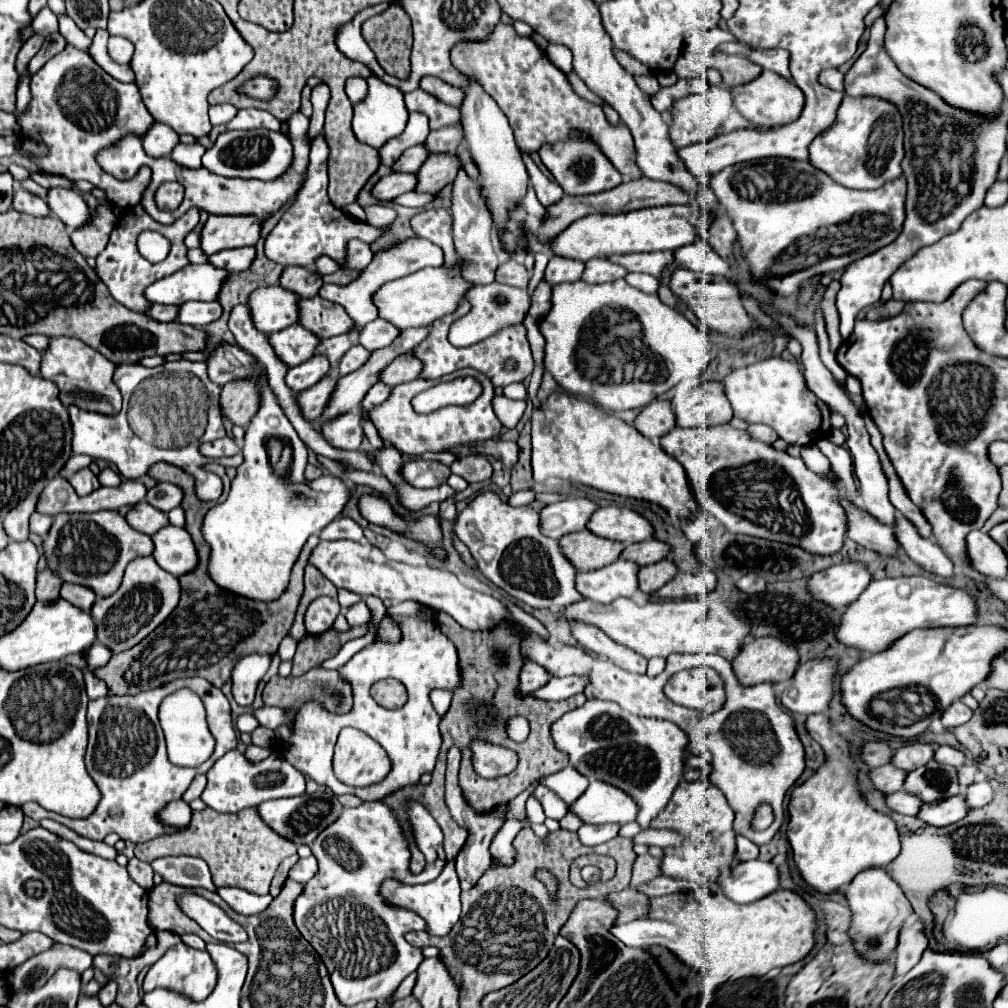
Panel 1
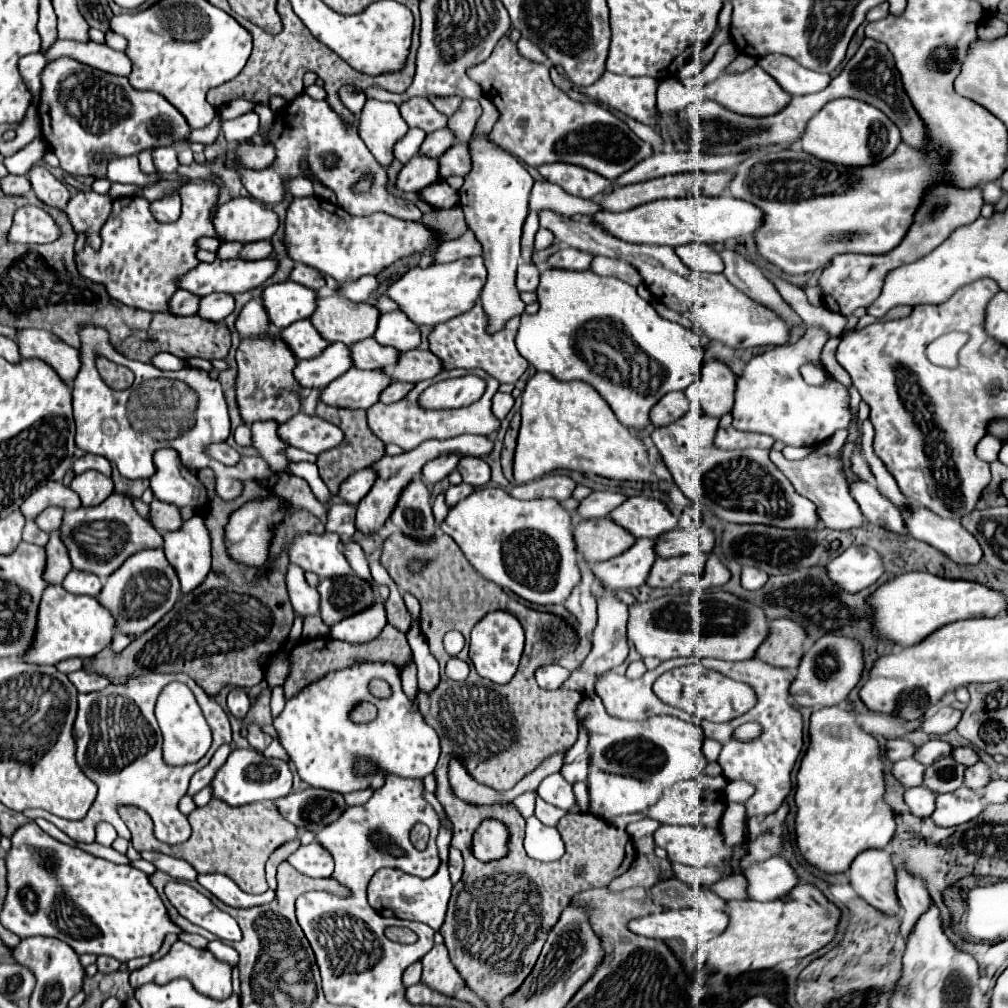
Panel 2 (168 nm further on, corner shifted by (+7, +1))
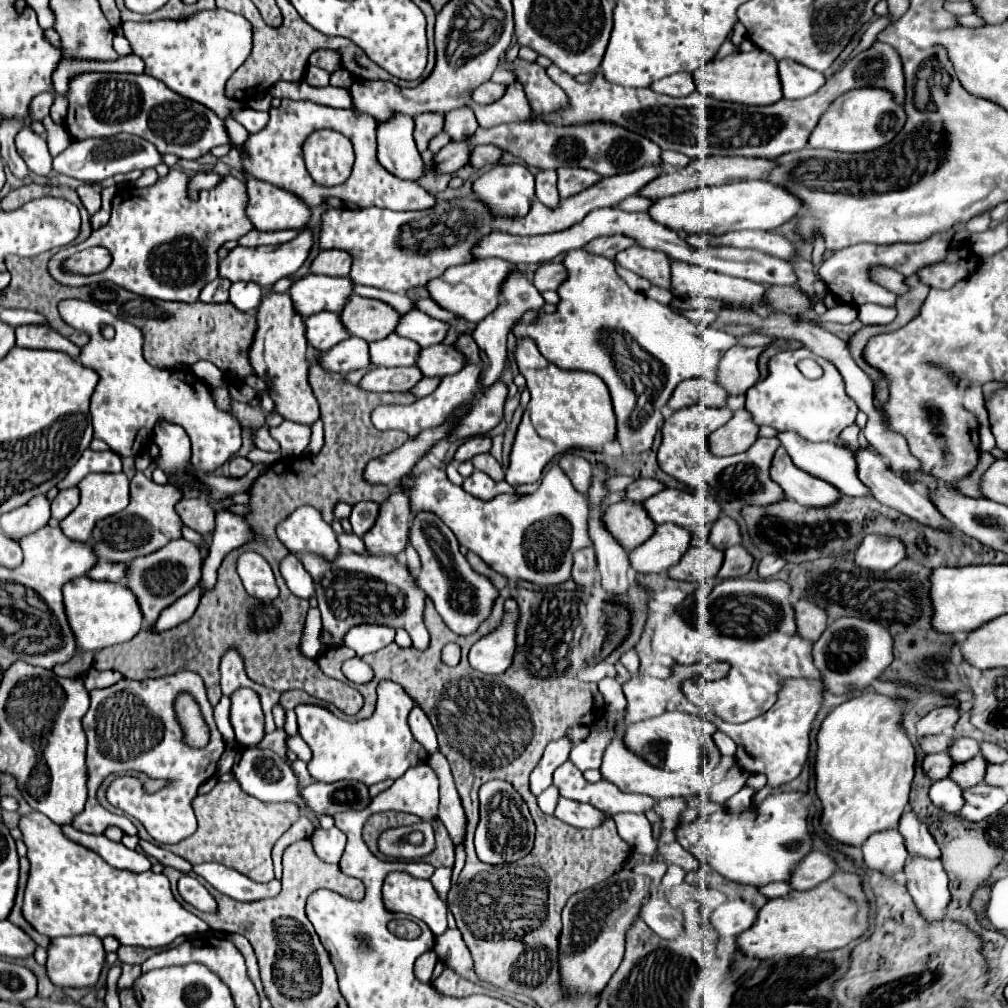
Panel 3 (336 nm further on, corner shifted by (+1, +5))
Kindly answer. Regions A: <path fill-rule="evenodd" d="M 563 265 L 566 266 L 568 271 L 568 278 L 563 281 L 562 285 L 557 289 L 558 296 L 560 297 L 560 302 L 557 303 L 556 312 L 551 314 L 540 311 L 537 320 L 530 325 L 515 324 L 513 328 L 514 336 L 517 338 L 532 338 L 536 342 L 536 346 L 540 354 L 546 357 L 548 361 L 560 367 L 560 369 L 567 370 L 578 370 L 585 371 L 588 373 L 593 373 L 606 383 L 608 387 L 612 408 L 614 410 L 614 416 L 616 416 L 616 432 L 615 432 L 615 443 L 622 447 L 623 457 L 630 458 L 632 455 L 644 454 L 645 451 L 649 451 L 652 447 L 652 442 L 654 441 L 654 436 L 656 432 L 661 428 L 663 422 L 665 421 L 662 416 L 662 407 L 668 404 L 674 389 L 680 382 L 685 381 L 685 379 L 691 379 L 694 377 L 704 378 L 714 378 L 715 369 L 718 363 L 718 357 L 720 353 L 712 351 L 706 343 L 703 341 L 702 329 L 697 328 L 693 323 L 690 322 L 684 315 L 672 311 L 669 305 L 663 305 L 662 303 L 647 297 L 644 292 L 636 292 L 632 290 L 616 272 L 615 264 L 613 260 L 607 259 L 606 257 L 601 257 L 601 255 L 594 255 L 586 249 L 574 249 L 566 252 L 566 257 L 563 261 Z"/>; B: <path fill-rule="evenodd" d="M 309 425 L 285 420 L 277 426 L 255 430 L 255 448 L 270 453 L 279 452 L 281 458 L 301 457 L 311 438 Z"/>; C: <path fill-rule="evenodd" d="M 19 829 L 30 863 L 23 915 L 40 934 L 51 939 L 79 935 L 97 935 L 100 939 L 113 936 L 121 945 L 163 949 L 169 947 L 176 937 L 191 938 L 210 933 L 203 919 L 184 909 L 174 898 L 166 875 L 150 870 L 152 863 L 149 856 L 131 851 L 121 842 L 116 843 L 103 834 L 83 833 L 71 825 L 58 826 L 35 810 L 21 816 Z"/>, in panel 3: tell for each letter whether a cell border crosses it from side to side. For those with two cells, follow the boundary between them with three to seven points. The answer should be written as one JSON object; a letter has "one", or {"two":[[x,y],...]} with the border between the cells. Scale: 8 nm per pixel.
{"A":"one","B":{"two":[[268,427],[268,433],[278,443],[279,451]]},"C":{"two":[[61,826],[61,830],[69,838],[95,851],[112,866],[137,872],[149,870]]}}

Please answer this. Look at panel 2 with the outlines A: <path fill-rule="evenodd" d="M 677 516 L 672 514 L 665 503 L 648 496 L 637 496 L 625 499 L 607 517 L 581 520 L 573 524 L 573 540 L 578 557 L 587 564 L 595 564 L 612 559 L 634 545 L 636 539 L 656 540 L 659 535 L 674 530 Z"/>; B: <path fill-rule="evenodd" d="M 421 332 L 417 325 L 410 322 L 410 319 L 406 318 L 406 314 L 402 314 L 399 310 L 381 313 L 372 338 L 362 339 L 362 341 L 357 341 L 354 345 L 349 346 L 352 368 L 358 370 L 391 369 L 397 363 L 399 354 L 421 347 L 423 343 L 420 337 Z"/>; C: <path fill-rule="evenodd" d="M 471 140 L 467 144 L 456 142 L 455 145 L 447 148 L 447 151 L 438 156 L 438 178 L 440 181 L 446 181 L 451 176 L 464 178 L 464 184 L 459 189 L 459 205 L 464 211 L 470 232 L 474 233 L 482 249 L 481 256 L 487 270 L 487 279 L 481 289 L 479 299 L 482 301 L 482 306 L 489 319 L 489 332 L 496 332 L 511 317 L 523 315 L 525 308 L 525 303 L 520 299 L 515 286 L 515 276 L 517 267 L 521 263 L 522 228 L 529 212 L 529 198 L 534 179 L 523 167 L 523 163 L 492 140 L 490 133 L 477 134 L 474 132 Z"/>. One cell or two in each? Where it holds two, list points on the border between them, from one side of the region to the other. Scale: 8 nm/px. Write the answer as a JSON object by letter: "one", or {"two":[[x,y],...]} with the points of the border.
{"A":{"two":[[606,517],[631,534],[635,539]]},"B":{"two":[[372,338],[380,344],[392,346],[399,353]]},"C":{"two":[[467,144],[471,167],[464,177]]}}

